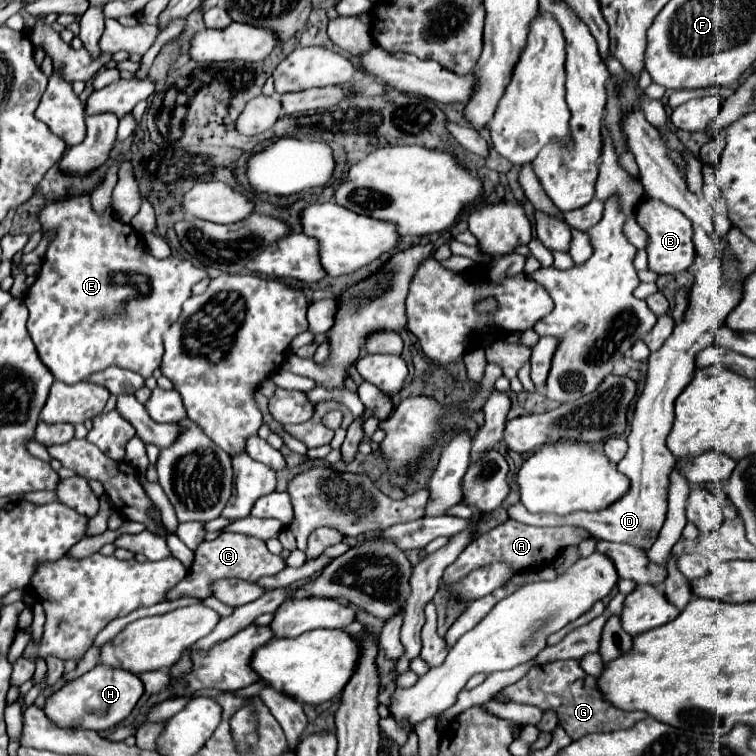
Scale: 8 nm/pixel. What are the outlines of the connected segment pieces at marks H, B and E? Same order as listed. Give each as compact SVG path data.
M96 665L92 671L84 673L74 681L68 681L60 691L50 695L44 705L44 711L60 727L86 727L94 731L106 731L132 713L142 693L144 685L138 675L110 665Z
M644 197L644 201L638 207L636 217L638 217L640 225L650 235L648 263L650 263L652 271L656 271L656 273L680 273L694 263L696 251L694 251L694 243L692 243L692 225L680 211L668 209L668 205L660 205L660 201L652 201L650 197Z
M88 195L50 203L40 213L40 223L44 231L56 229L58 233L44 255L42 271L36 283L24 297L24 303L30 311L28 333L38 349L42 363L52 371L54 379L68 385L80 383L92 373L110 365L136 371L144 379L150 377L152 371L158 369L160 357L164 353L164 331L180 317L182 303L190 297L192 287L206 279L208 273L186 259L156 259L144 253L138 249L140 237L136 231L130 225L118 221L112 215L112 209L96 213Z

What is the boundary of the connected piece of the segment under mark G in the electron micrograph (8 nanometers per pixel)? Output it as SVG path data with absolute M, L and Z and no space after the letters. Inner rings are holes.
M554 661L540 667L532 667L520 681L512 685L512 697L520 697L520 703L540 707L542 711L554 711L558 715L558 725L576 741L588 733L604 733L604 731L618 731L628 729L646 715L640 711L628 713L618 711L616 707L608 705L602 695L596 691L596 679L590 677L578 661Z

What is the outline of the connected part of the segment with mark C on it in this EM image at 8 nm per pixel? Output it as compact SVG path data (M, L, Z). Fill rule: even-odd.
M222 533L216 539L202 541L198 545L198 549L194 551L192 571L188 571L188 575L166 593L166 599L178 599L178 597L188 597L188 595L206 599L206 597L212 597L214 581L230 579L230 577L244 579L244 581L248 581L248 579L258 581L260 577L270 577L283 569L278 555L274 555L266 549L266 541L250 537L250 535L242 535L242 533Z

